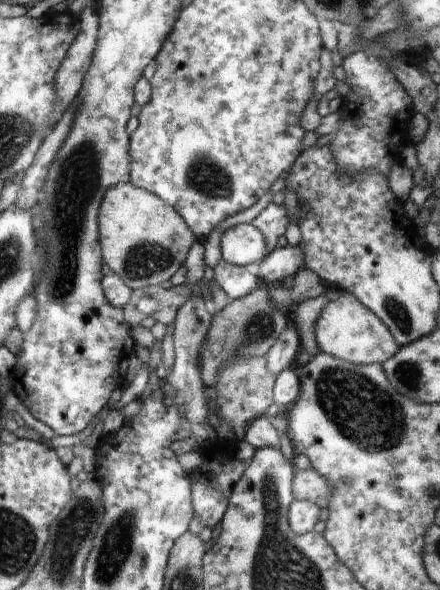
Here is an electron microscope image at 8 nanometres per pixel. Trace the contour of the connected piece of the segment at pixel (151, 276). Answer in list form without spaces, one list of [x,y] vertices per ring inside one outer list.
[[[117,183],[105,193],[98,215],[103,261],[129,289],[161,286],[171,280],[198,239],[183,217],[157,195],[129,183]]]

